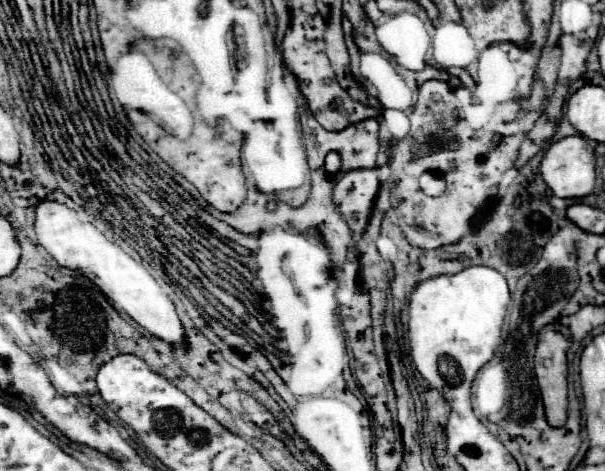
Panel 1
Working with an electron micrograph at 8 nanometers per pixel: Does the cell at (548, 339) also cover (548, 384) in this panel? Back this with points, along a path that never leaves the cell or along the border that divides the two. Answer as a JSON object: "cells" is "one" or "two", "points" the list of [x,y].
{"cells":"one","points":[[557,358]]}

